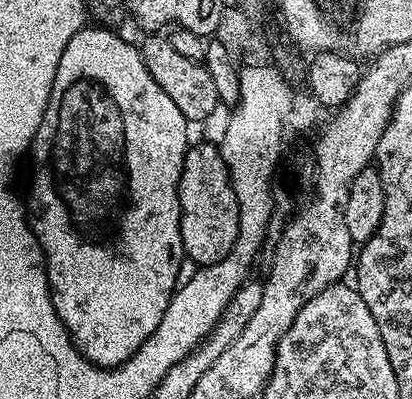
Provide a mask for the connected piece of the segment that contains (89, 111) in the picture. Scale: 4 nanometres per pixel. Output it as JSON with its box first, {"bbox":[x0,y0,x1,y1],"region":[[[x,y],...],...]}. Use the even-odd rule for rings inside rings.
{"bbox":[28,27,188,368],"region":[[[82,27],[72,38],[72,42],[68,42],[68,46],[64,46],[64,54],[60,54],[60,66],[56,66],[56,70],[54,71],[52,94],[48,98],[48,106],[44,110],[44,118],[40,122],[40,130],[36,130],[34,142],[31,144],[28,153],[28,161],[30,160],[30,204],[28,200],[28,219],[30,228],[34,232],[34,237],[36,237],[38,244],[42,248],[42,256],[46,260],[46,281],[50,284],[50,297],[54,303],[54,309],[60,318],[60,322],[66,328],[66,332],[70,336],[70,341],[78,347],[78,353],[85,360],[89,360],[91,364],[95,364],[101,368],[116,368],[121,366],[128,358],[132,358],[140,350],[142,343],[154,333],[156,326],[160,326],[160,322],[168,310],[168,302],[173,298],[176,289],[179,287],[180,277],[183,275],[182,260],[184,261],[184,253],[182,251],[182,239],[180,238],[180,214],[182,211],[180,210],[180,202],[178,201],[178,183],[180,182],[182,163],[186,157],[188,147],[188,141],[186,141],[188,121],[184,118],[184,114],[180,114],[180,110],[176,110],[176,102],[172,102],[172,98],[168,98],[168,94],[164,94],[164,90],[160,90],[160,86],[156,86],[156,82],[152,82],[152,74],[148,74],[148,66],[144,66],[142,53],[135,45],[133,48],[124,37],[117,36],[114,33],[117,31],[111,30],[109,27],[90,27]]]}

